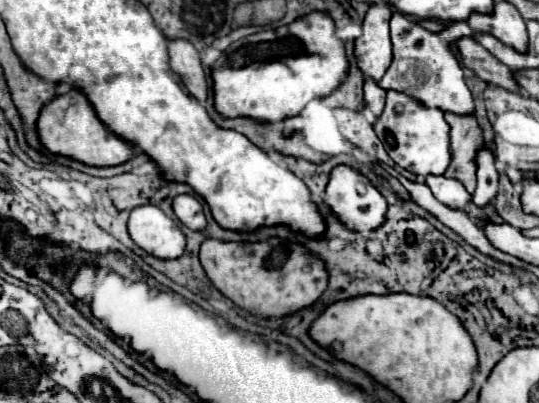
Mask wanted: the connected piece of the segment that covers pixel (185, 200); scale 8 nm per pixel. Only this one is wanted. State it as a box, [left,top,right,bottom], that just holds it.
[173,194,205,230]

